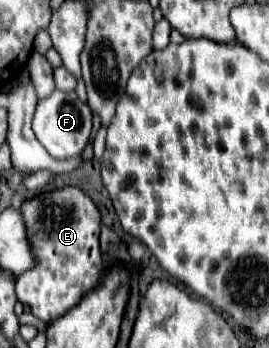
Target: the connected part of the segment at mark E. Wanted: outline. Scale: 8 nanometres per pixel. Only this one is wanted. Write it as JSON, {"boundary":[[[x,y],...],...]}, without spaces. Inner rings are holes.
{"boundary":[[[64,187],[26,201],[22,205],[22,217],[38,261],[32,271],[26,271],[26,275],[16,279],[16,295],[38,319],[50,323],[72,309],[102,277],[98,243],[100,213],[86,193],[76,187]]]}

